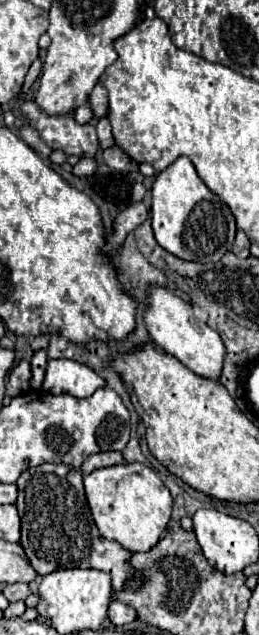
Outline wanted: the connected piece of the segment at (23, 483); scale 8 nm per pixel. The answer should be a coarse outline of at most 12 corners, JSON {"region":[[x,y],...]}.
{"region":[[81,472],[19,476],[21,546],[37,574],[95,568],[145,580],[99,534]]}

